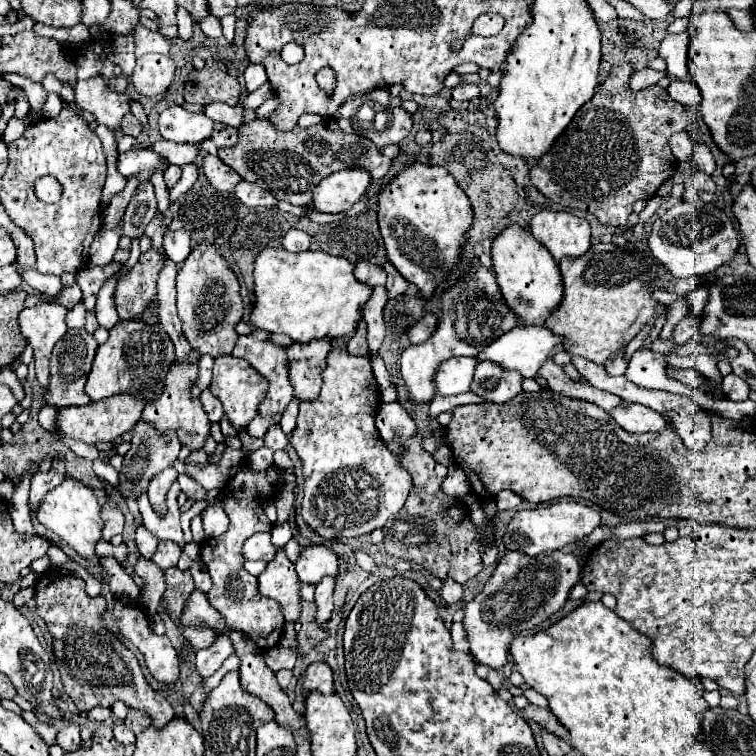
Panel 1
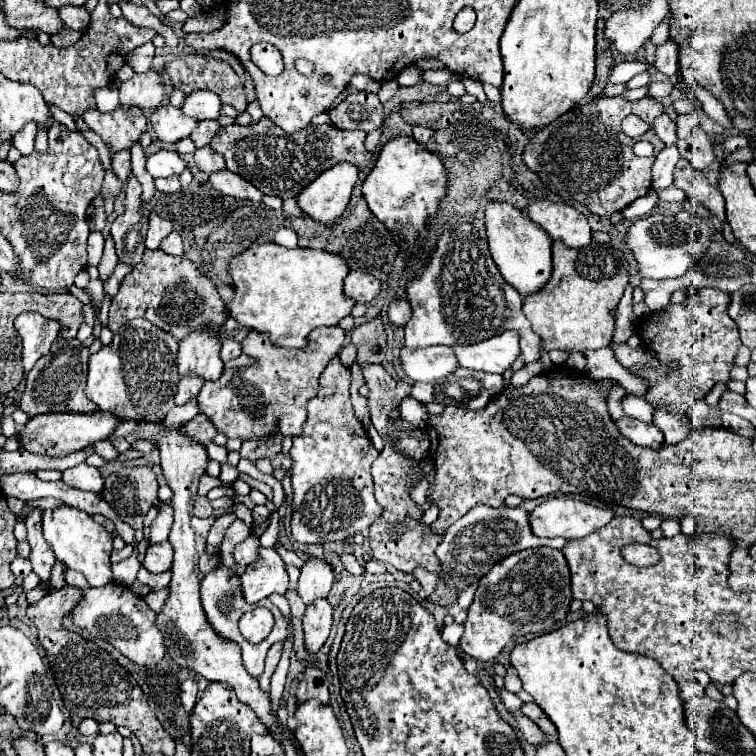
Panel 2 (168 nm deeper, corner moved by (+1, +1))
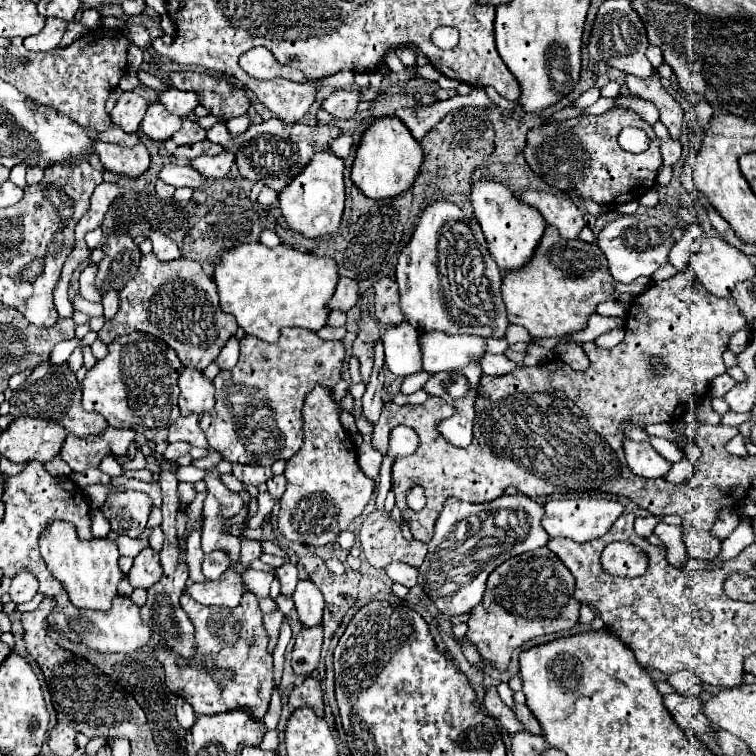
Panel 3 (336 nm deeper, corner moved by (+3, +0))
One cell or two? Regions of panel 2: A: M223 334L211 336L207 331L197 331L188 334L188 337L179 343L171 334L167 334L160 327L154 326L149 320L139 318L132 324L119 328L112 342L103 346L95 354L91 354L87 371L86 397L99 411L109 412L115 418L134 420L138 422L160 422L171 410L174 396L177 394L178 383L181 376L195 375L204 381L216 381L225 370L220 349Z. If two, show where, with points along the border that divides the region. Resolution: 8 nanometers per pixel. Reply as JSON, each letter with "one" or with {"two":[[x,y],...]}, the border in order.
{"A":{"two":[[179,343],[175,364],[177,371],[181,375]]}}

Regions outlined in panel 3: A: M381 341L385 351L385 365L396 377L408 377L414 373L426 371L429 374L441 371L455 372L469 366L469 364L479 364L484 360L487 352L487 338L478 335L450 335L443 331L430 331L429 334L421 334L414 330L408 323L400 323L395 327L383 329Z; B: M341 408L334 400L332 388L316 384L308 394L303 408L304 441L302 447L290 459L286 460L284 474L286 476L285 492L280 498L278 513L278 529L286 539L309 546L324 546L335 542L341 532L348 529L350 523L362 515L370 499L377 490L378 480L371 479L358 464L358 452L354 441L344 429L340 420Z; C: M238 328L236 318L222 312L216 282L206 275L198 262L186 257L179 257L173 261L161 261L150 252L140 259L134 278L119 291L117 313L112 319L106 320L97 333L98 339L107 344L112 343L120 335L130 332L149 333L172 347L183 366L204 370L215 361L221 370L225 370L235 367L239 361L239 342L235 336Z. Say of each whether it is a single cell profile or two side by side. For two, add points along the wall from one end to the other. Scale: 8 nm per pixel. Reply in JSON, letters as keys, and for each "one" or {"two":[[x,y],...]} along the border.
{"A":{"two":[[420,333],[422,366],[425,369]]},"B":"one","C":{"two":[[234,335],[223,344],[215,356],[215,360]]}}

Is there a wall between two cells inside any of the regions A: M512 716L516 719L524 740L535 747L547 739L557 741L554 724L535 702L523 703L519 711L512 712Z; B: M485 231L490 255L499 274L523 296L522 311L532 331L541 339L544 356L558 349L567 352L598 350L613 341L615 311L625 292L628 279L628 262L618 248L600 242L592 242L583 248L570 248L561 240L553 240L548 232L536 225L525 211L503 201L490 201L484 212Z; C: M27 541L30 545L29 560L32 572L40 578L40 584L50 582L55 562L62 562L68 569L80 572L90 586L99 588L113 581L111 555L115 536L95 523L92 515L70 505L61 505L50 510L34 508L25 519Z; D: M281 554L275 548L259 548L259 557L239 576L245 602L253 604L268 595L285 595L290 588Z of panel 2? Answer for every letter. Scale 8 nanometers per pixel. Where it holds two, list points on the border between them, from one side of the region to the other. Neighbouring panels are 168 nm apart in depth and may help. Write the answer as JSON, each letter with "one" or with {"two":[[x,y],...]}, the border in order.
{"A":{"two":[[519,711],[529,717],[547,738]]},"B":{"two":[[553,240],[551,273],[548,279],[541,287],[523,297]]},"C":{"two":[[43,511],[40,521],[42,536],[52,550],[56,560]]},"D":"one"}

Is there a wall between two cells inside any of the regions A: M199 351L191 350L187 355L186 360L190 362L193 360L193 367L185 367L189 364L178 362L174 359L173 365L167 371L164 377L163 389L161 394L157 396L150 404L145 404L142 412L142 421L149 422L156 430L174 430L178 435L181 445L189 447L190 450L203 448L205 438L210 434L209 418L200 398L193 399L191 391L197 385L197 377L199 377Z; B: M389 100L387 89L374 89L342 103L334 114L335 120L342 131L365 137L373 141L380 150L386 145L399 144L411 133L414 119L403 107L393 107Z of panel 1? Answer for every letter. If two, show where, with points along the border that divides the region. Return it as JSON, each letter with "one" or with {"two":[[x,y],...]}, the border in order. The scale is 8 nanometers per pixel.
{"A":"one","B":"one"}

